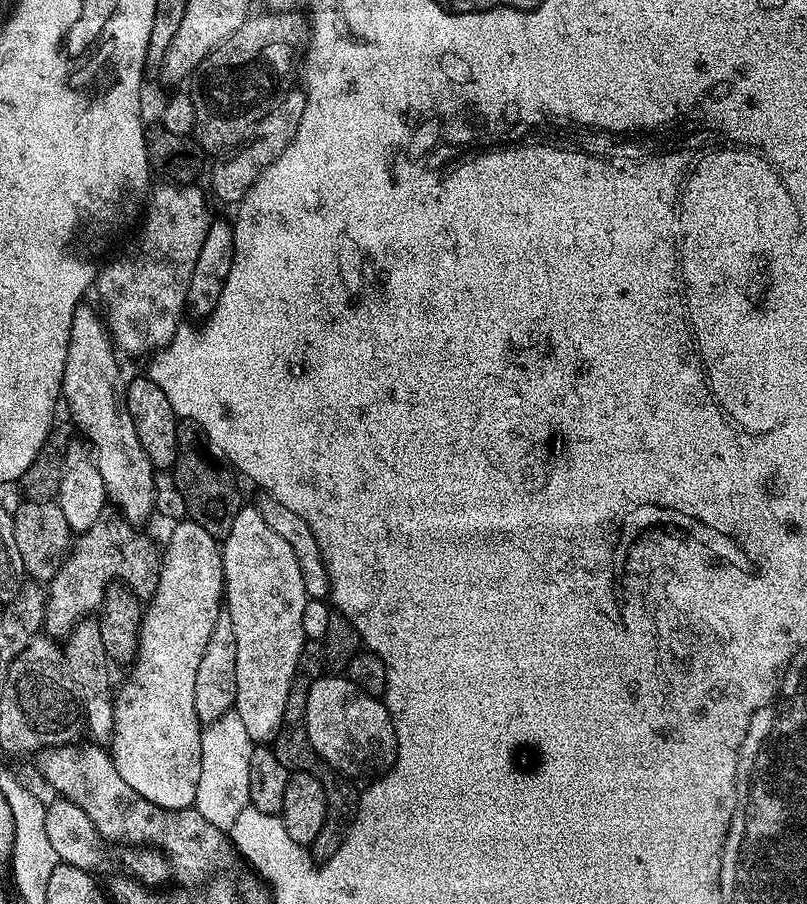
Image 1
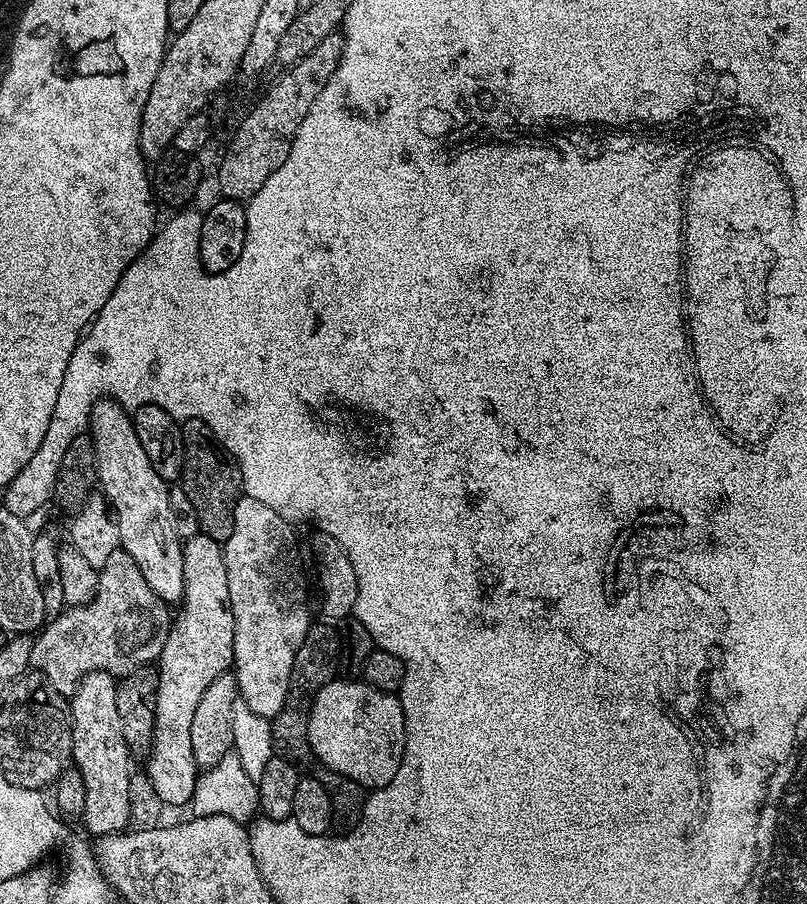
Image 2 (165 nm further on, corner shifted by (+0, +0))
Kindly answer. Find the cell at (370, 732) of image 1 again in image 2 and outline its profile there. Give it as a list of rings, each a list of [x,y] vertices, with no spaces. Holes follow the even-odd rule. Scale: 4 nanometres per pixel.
[[[334,678],[312,699],[308,745],[323,767],[358,782],[365,790],[386,786],[398,774],[404,753],[404,711],[399,695],[356,680]]]

